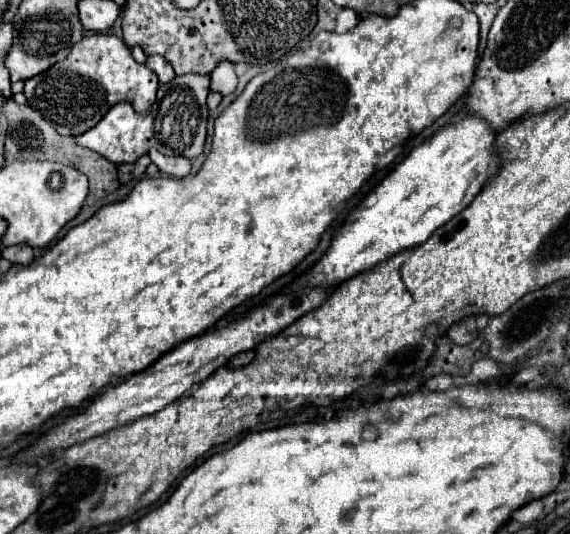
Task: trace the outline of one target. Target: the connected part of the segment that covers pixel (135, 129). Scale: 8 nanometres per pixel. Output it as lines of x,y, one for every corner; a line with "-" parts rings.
129,102
115,104
105,118
99,120
97,126
93,126
89,132
83,132
81,136
75,136
79,146
85,146
103,158
107,158
113,164
123,164
123,162
133,162
147,154
153,144
157,144
157,132
153,132
153,112
149,116
137,114

